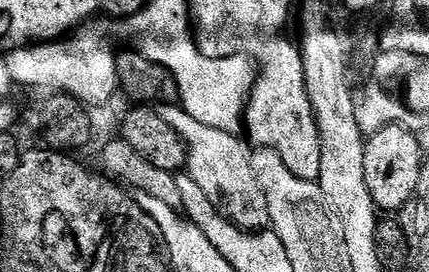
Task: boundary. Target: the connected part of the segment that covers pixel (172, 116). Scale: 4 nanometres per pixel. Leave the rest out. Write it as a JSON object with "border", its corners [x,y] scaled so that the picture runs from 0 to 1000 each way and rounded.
{"border":[[[415,382],[368,390],[375,438],[422,496],[436,544],[434,647],[469,688],[478,732],[527,813],[541,813],[557,842],[578,849],[613,849],[632,824],[627,776],[618,746],[618,717],[599,673],[599,643],[590,643],[585,574],[545,489],[506,482],[501,467],[478,467],[478,452],[450,438],[441,408]]]}

